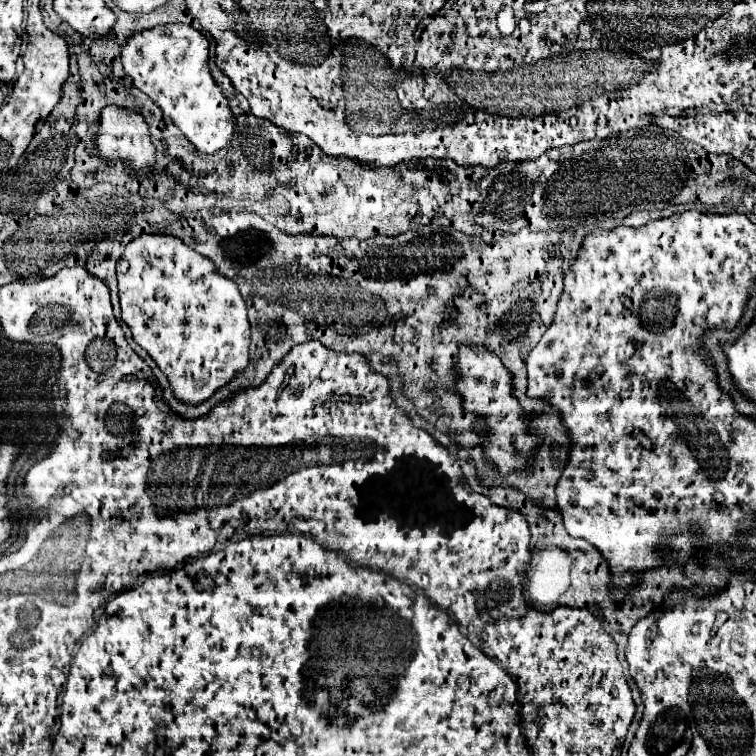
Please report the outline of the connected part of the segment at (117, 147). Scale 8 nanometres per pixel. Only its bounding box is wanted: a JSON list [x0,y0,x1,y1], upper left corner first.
[94,105,156,171]

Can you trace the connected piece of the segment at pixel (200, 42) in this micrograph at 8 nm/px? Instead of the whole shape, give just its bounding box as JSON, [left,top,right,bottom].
[122,25,236,155]

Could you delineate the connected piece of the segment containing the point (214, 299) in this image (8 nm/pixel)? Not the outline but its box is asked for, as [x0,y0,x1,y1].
[118,235,250,403]

